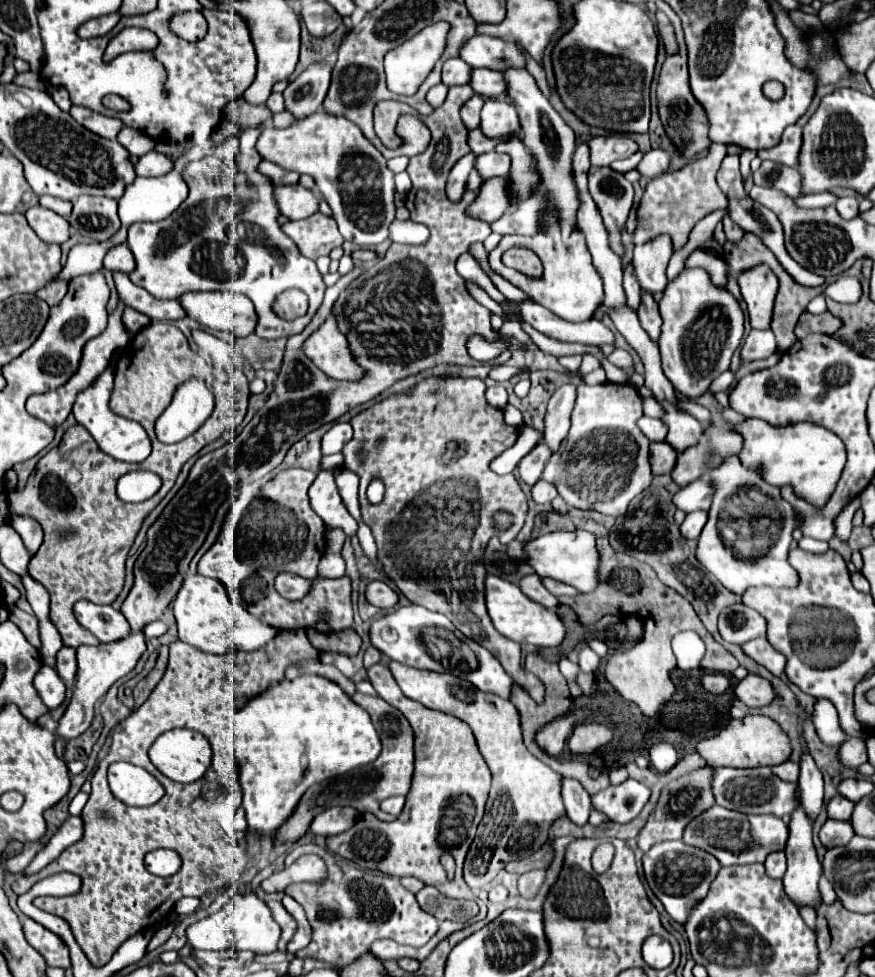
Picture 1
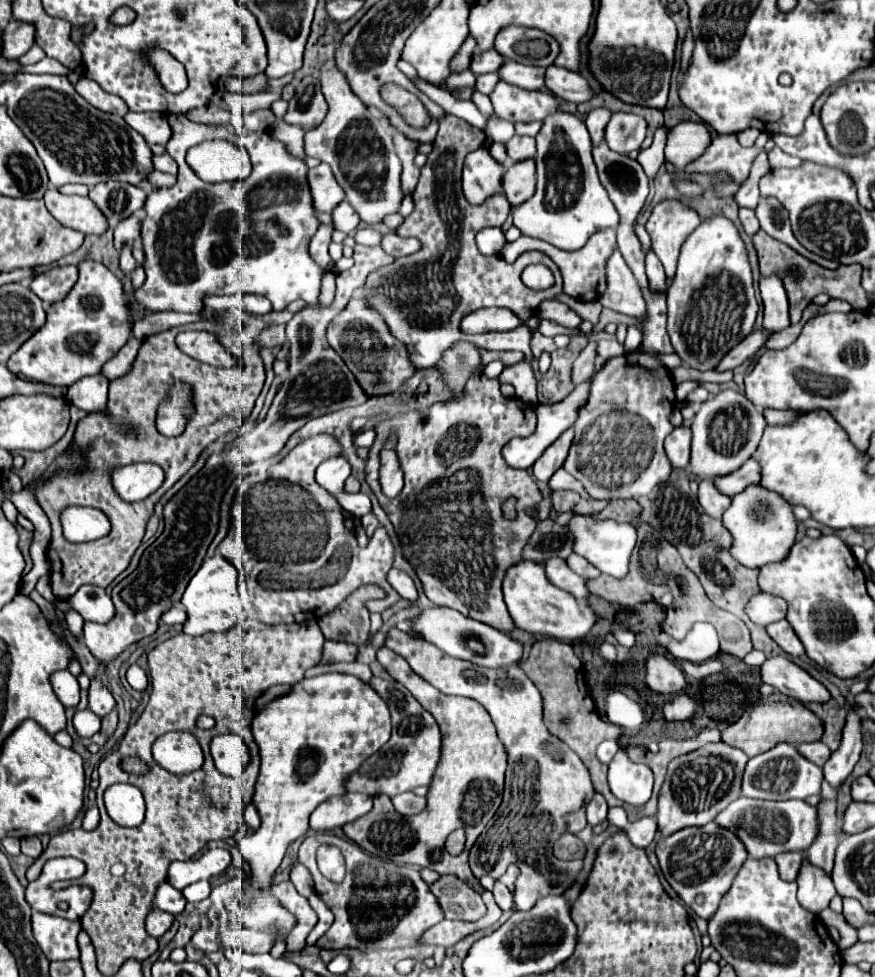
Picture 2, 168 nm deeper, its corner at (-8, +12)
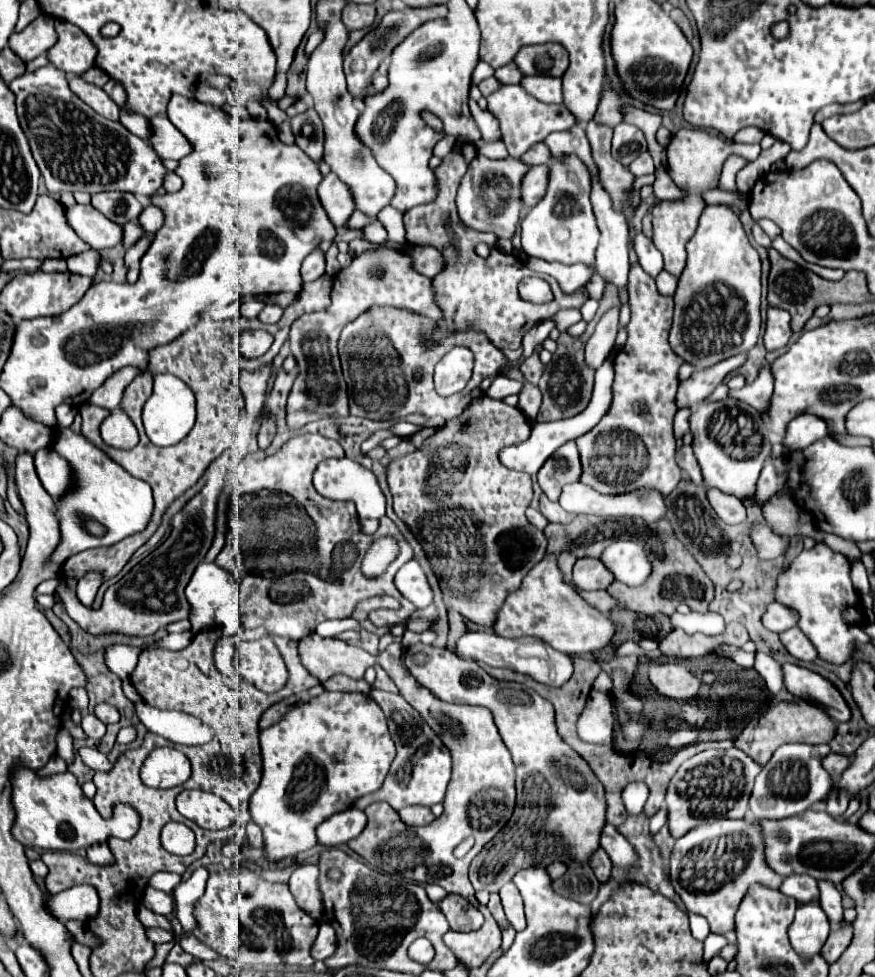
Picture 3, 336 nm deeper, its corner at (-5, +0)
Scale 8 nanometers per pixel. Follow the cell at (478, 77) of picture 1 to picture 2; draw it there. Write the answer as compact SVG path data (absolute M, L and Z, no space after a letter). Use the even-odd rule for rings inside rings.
M507 61L501 69L499 75L503 81L513 83L521 89L543 89L545 87L545 69L543 67L533 67L533 65L523 65L517 61Z

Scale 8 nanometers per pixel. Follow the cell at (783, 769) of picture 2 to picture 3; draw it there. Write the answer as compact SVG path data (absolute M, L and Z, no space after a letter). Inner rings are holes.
M782 745L776 749L772 759L762 767L756 777L752 795L750 795L750 811L754 819L782 819L800 815L810 809L814 803L822 801L832 787L832 777L822 769L820 759L828 755L828 745Z

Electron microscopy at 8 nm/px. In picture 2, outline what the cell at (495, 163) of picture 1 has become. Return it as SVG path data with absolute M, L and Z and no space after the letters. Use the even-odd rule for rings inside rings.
M513 135L511 141L507 143L507 153L513 161L521 161L521 159L531 159L535 157L535 139L533 137L521 137L521 135Z

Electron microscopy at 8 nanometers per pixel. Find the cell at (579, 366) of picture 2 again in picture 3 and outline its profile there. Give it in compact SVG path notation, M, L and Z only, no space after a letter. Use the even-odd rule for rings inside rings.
M610 309L596 325L596 331L592 339L586 343L586 353L584 353L584 363L590 369L598 369L608 353L614 349L614 339L618 331L618 309Z

